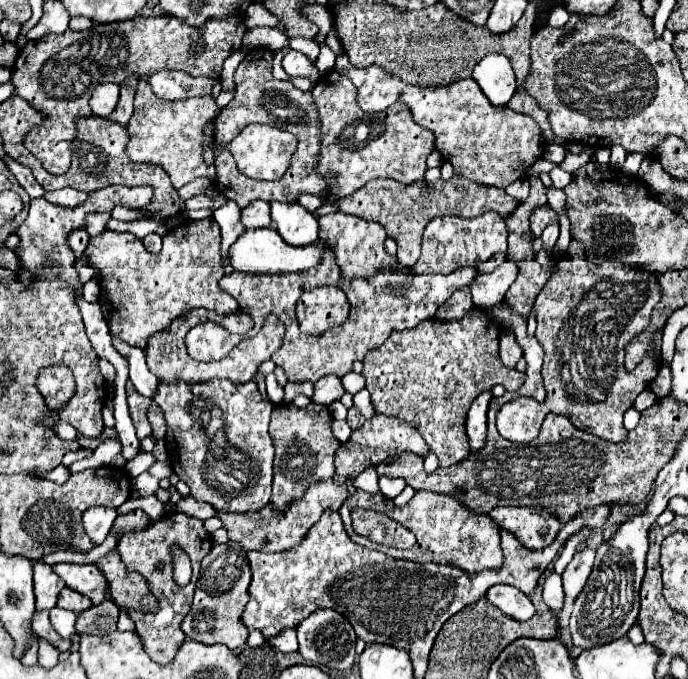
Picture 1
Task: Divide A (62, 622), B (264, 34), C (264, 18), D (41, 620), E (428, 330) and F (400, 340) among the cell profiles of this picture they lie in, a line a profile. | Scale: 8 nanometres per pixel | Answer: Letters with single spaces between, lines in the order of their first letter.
A
B
C
D
E F

